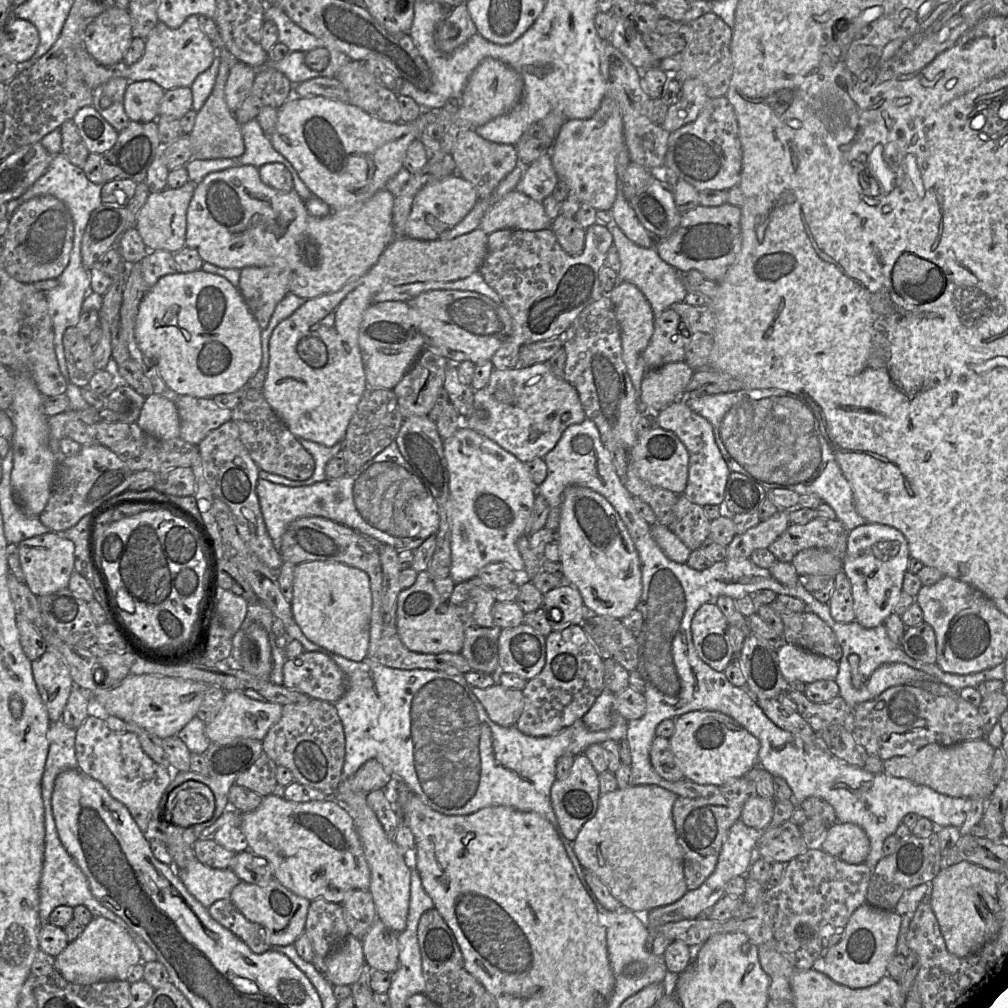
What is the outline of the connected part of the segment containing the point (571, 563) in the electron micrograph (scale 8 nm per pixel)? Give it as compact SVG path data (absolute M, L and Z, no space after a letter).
M577 485L565 489L556 541L563 576L579 591L589 613L622 619L636 609L642 594L639 555L624 522L601 494Z

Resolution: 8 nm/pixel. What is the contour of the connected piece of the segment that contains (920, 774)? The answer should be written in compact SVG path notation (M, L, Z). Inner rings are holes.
M985 739L967 740L953 745L931 743L910 756L895 756L883 761L884 772L897 778L925 785L933 790L956 798L987 800L996 785L990 776L995 748Z

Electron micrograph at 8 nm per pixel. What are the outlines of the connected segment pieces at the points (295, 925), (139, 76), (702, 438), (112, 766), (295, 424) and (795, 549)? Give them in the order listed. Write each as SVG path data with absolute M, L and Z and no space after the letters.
M273 879L267 884L257 885L240 882L229 897L245 918L265 929L265 939L270 946L293 944L305 932L305 923L310 900L300 897Z
M191 15L177 29L171 29L159 21L156 28L145 40L143 56L133 65L126 66L122 62L113 67L100 65L84 47L77 49L76 56L84 81L92 90L107 83L111 78L123 77L129 82L153 81L167 91L191 87L195 79L210 68L217 56L217 51L211 40L202 30L199 17Z
M677 400L667 405L656 414L657 427L673 432L685 445L689 453L689 469L687 485L683 495L691 502L703 507L706 505L720 505L725 498L725 488L730 470L724 461L715 442L712 425L702 416L695 413L684 400Z
M93 714L76 729L75 755L78 769L100 782L108 793L130 812L147 841L159 840L167 844L159 820L159 803L171 782L173 772L169 766L154 762L142 749L133 732L114 732L105 723L107 714Z
M479 227L452 240L416 240L395 238L364 275L348 282L334 293L308 299L290 317L281 321L269 340L269 365L263 386L266 401L298 439L332 447L342 442L348 425L367 389L367 381L358 343L363 315L375 294L385 288L415 282L455 281L479 271L487 254L488 235Z
M817 517L805 525L790 524L768 550L780 562L791 562L799 551L806 548L825 548L844 560L848 534L838 519Z

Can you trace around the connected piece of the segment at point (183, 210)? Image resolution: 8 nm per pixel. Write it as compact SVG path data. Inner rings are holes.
M188 180L178 189L150 192L137 215L135 226L149 251L164 250L174 254L186 246L187 209L195 187L196 184Z

